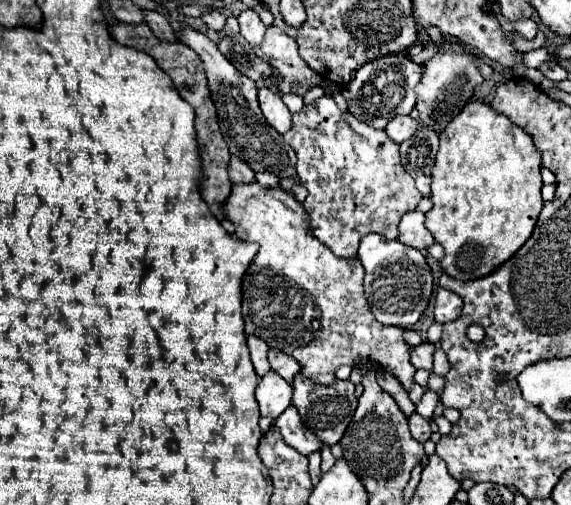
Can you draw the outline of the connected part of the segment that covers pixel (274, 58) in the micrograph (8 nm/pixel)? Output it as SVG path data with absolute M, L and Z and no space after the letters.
M274 25L266 31L262 45L256 49L256 55L272 63L280 71L282 93L294 93L304 97L310 87L322 83L322 79L300 57L296 41Z

